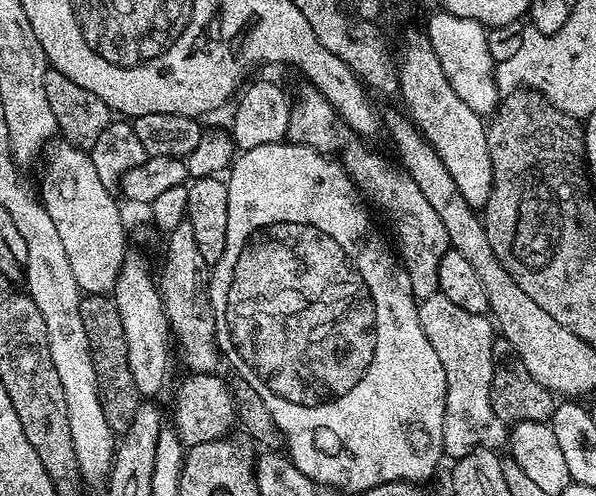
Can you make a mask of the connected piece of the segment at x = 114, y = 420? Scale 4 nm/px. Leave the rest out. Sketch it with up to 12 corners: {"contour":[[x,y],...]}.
{"contour":[[82,296],[79,315],[107,427],[124,435],[143,400],[127,367],[112,296]]}

